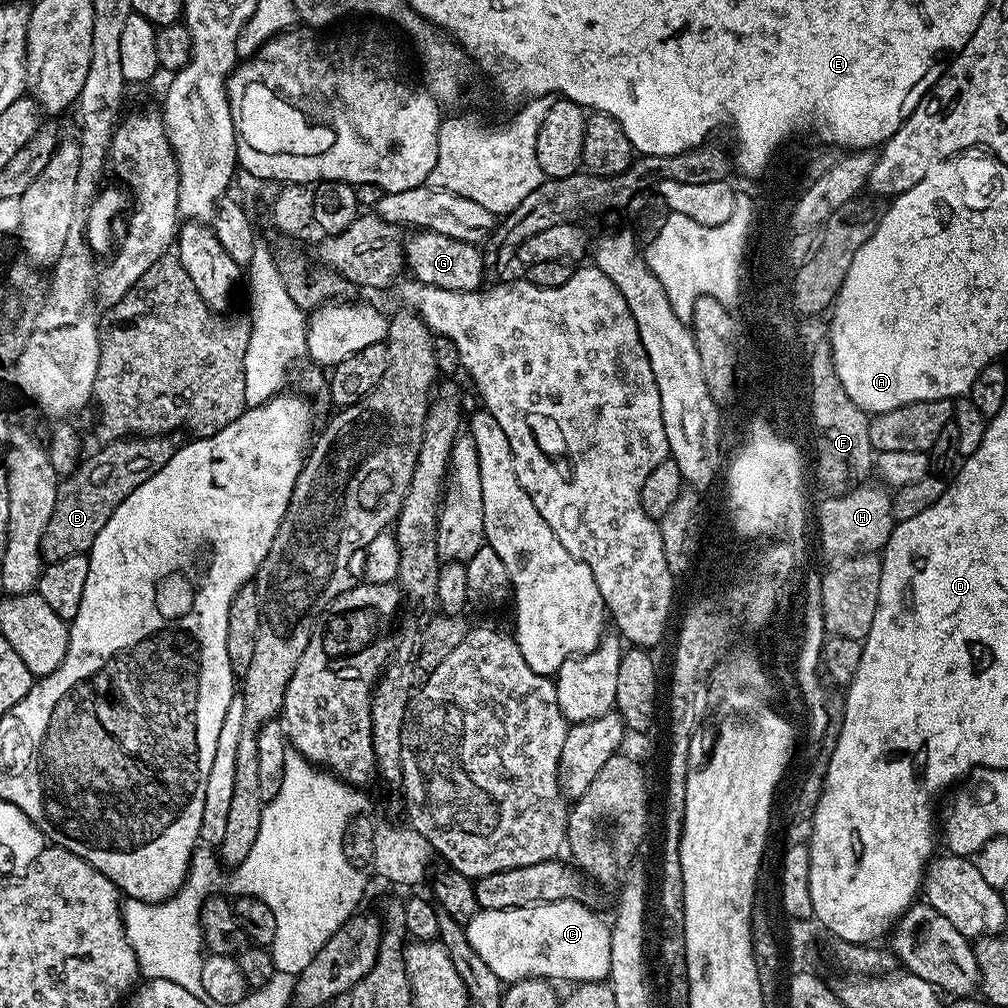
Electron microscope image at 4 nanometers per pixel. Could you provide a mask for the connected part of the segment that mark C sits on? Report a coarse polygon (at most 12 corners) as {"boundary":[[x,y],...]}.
{"boundary":[[583,899],[481,908],[464,932],[501,982],[607,981]]}

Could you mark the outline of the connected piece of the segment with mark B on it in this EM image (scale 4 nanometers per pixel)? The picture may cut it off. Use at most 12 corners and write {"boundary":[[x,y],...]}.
{"boundary":[[129,436],[81,459],[42,534],[45,561],[91,552],[118,505],[176,453]]}

